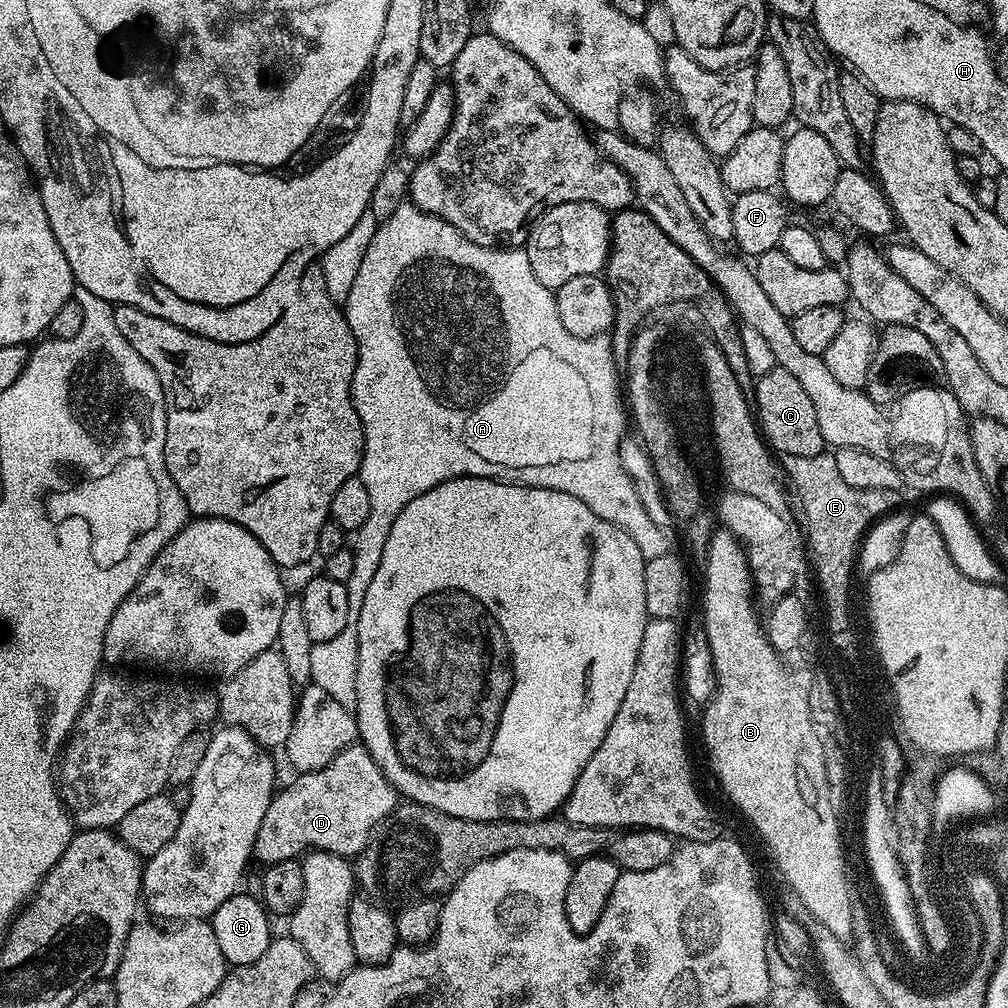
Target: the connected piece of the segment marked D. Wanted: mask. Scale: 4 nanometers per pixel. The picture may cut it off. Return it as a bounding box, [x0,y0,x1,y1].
[254,742,398,865]

